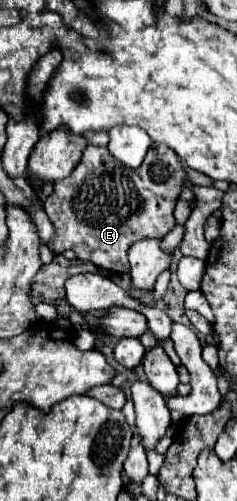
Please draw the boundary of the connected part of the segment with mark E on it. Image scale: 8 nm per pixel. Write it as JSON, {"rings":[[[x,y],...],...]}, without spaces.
{"rings":[[[151,144],[137,170],[113,160],[103,146],[87,146],[81,162],[67,178],[55,182],[55,190],[45,202],[45,212],[55,228],[49,250],[53,254],[73,250],[79,260],[91,262],[101,270],[127,274],[127,250],[131,244],[145,238],[161,238],[175,226],[173,208],[185,180],[187,174],[179,156],[165,144]]]}

